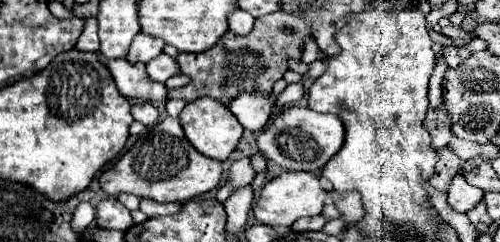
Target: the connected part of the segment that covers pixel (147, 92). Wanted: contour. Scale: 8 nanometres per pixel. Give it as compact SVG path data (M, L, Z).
M98 51L98 59L100 63L104 63L116 85L118 91L124 97L130 99L142 99L142 101L166 101L166 87L164 83L150 83L150 79L146 79L146 65L144 63L130 63L128 59L120 57L120 59L108 59Z

